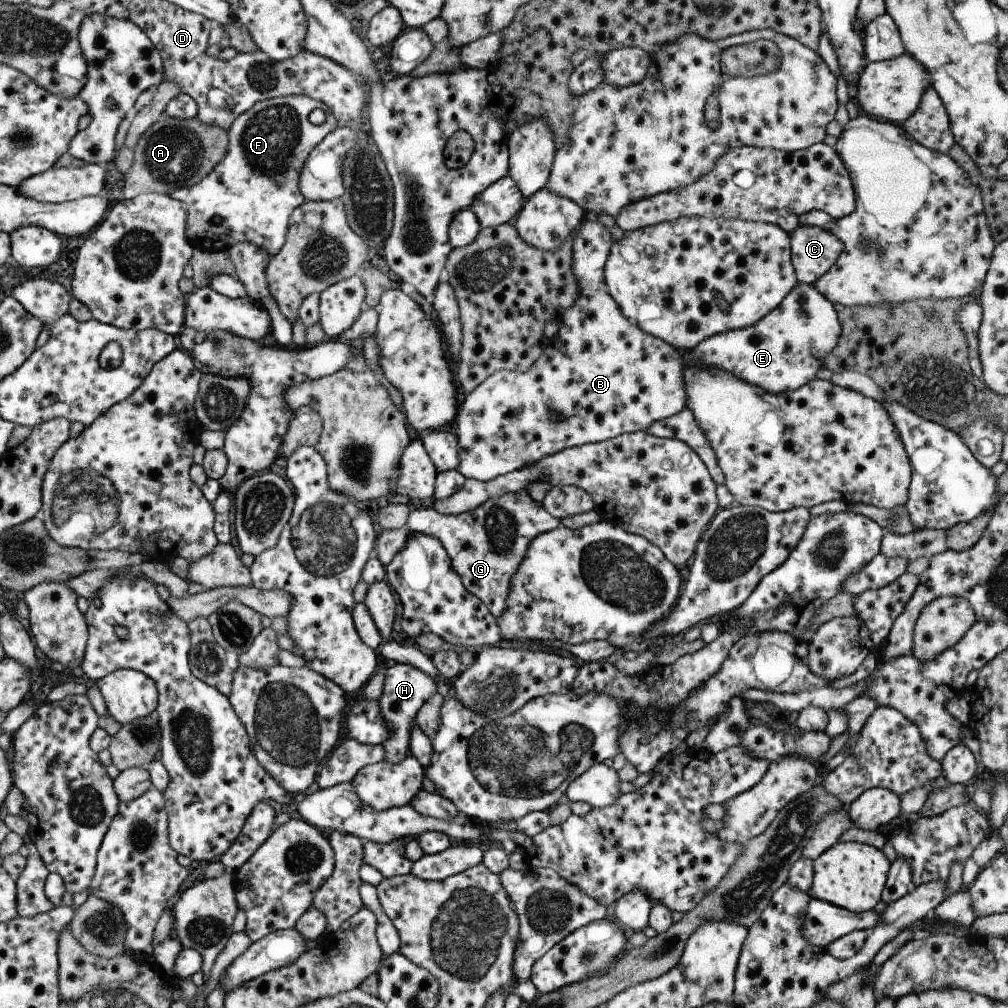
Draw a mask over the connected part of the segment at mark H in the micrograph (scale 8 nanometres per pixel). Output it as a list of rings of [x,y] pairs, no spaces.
[[[401,663],[386,664],[383,690],[377,701],[381,718],[383,718],[385,726],[389,728],[389,740],[380,745],[385,750],[384,762],[389,762],[389,764],[401,763],[401,760],[408,754],[409,730],[411,730],[409,726],[414,724],[413,716],[423,706],[423,702],[437,691],[436,683],[429,676],[425,676],[425,672],[421,672],[413,666],[405,666]]]

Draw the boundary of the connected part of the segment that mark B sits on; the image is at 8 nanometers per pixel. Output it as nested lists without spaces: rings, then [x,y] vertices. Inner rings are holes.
[[[587,215],[580,221],[572,236],[570,266],[578,286],[578,295],[574,304],[563,311],[557,332],[553,338],[547,339],[533,366],[524,371],[498,370],[464,396],[453,418],[459,458],[455,471],[463,478],[487,482],[566,448],[645,431],[653,422],[685,408],[681,354],[627,320],[607,292],[603,269],[611,243],[609,229],[595,216]],[[549,413],[558,415],[560,419],[552,421]]]

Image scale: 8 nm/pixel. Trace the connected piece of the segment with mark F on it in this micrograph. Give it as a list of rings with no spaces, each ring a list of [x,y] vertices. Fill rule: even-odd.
[[[303,95],[263,100],[241,112],[226,131],[227,151],[213,166],[213,170],[193,187],[168,194],[170,198],[185,204],[185,237],[191,247],[207,252],[224,251],[233,242],[251,242],[257,248],[265,250],[269,256],[275,256],[283,247],[291,212],[304,202],[298,190],[300,168],[309,152],[323,140],[325,134],[329,134],[338,125],[335,118],[328,114],[323,103]],[[314,109],[319,109],[325,114],[325,120],[319,125],[311,124],[307,120],[308,114]]]

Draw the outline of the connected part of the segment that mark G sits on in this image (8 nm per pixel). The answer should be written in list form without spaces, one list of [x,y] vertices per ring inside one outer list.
[[[521,490],[517,494],[501,494],[497,498],[489,498],[474,510],[457,515],[441,515],[431,507],[421,509],[412,505],[405,528],[437,538],[450,560],[452,570],[458,575],[465,590],[473,594],[473,597],[476,597],[493,617],[499,618],[505,612],[509,582],[513,578],[513,572],[519,568],[519,562],[525,556],[529,542],[535,536],[553,530],[558,525],[559,519],[547,514],[540,503],[535,503],[528,496],[526,490]]]

